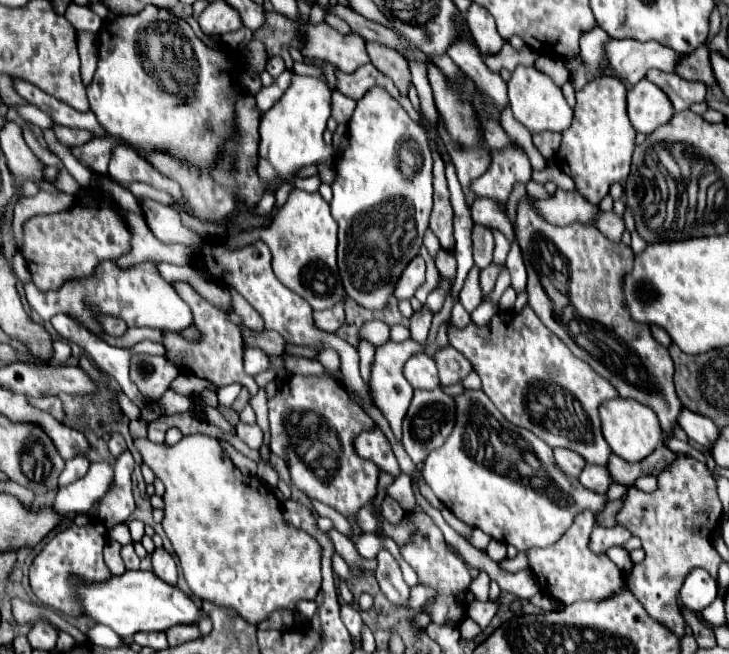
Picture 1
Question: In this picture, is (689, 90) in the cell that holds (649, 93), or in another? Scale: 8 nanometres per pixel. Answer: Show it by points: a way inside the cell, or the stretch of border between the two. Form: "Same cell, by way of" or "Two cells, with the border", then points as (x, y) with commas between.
Two cells, with the border (646, 76), (654, 85), (660, 87), (668, 95), (675, 112)

